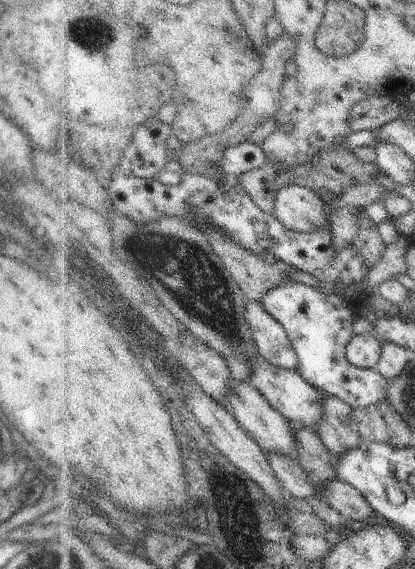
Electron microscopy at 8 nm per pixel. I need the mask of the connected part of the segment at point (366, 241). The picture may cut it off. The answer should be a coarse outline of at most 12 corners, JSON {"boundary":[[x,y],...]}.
{"boundary":[[361,212],[361,230],[352,246],[371,268],[388,244],[379,226]]}

